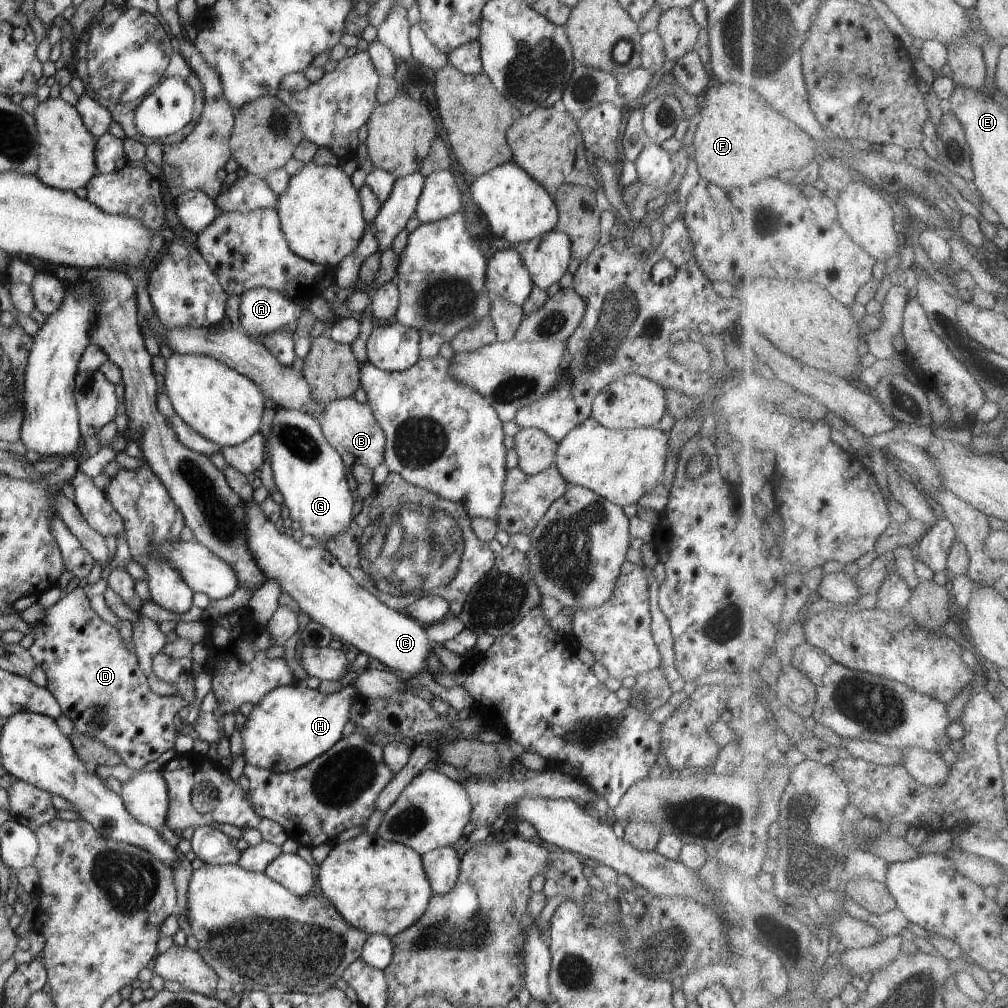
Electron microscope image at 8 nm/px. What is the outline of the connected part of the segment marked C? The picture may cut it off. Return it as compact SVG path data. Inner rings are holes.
M254 500L242 502L242 504L246 506L246 518L248 518L248 524L244 526L244 530L248 530L246 542L248 542L248 550L256 562L256 566L262 570L262 574L266 578L276 580L280 585L281 592L296 600L300 610L308 614L311 621L328 628L334 636L338 636L342 642L346 642L346 646L352 649L356 648L359 653L368 654L371 661L380 667L388 668L412 680L415 680L422 670L428 671L426 656L432 654L433 647L424 632L425 625L421 620L417 620L407 612L401 613L393 608L388 608L374 594L370 594L363 586L360 586L325 548L317 546L306 548L300 542L296 542L292 536L280 533L276 524L265 517L260 506Z

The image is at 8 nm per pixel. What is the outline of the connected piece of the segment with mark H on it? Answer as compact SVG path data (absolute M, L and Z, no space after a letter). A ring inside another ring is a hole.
M299 682L270 690L254 705L240 731L244 762L278 774L292 772L308 764L342 738L357 695L360 696L356 686L350 683L336 694L326 694Z

